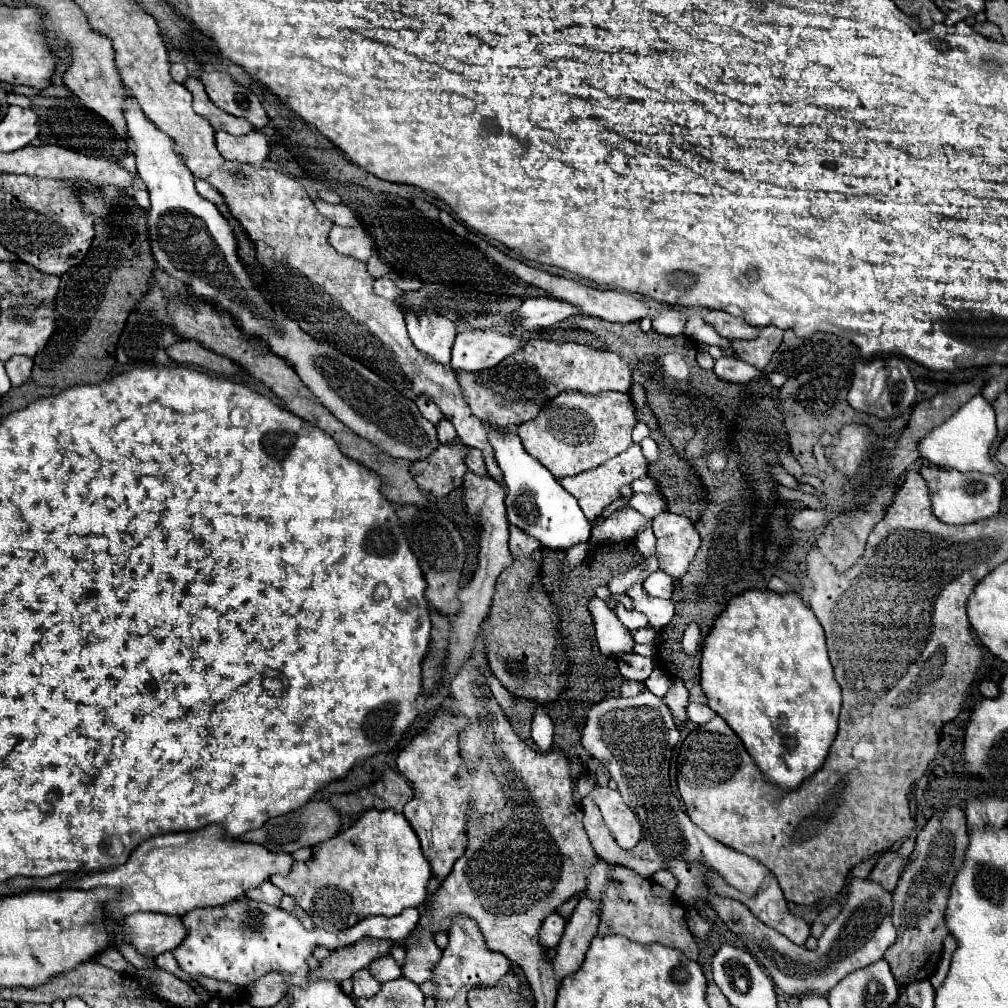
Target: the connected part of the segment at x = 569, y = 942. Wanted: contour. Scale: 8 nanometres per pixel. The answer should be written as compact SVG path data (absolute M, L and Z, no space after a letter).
M582 892L578 908L572 912L570 920L566 922L564 936L558 944L558 952L552 960L554 974L558 984L572 972L576 972L586 956L586 950L590 946L590 940L596 936L598 928L598 916L596 916L596 904L592 904L586 898L586 892Z

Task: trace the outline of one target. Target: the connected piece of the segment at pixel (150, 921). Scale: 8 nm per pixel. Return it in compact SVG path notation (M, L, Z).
M136 912L132 916L126 916L122 922L122 930L126 934L126 942L146 958L156 958L162 952L174 950L186 936L180 916L156 916L152 912Z

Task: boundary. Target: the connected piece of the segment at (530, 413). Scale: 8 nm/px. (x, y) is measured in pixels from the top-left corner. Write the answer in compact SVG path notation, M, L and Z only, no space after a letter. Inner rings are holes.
M528 340L520 352L508 356L496 368L456 372L456 376L474 416L498 426L518 426L534 420L544 404L568 390L598 396L608 390L628 392L632 386L632 370L620 354L574 342L558 344L552 340Z

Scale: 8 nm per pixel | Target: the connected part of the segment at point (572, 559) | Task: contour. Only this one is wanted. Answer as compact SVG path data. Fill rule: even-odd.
M580 542L580 544L576 544L574 548L570 548L570 550L568 550L566 566L568 566L568 568L572 568L572 566L580 564L580 562L586 558L586 554L588 554L588 544L586 544L586 542Z

